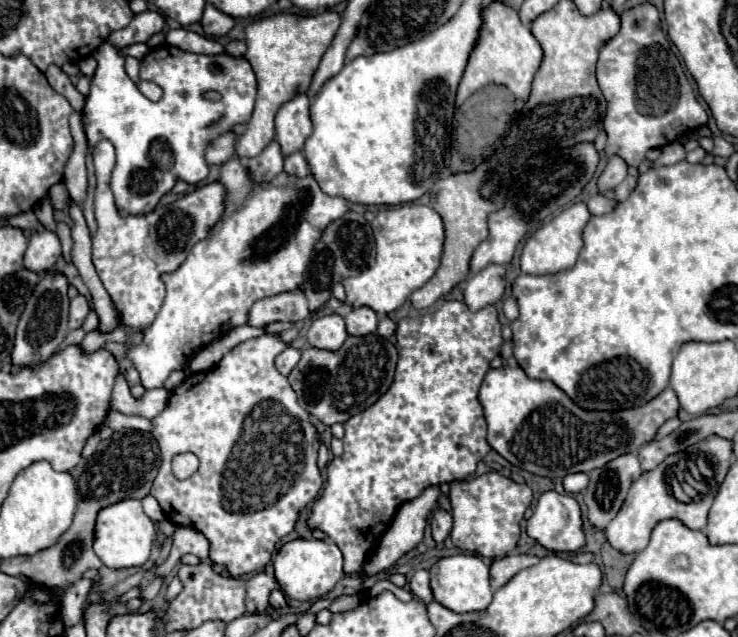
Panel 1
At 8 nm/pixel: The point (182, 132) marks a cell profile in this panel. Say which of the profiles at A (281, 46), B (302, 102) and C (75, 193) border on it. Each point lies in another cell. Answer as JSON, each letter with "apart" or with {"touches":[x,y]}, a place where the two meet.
{"A":{"touches":[255,86]},"B":"apart","C":{"touches":[86,140]}}

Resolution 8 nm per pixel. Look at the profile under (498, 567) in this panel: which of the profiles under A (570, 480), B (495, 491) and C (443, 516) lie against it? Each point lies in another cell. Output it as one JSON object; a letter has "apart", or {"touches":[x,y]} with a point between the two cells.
{"A":"apart","B":{"touches":[505,555]},"C":"apart"}

